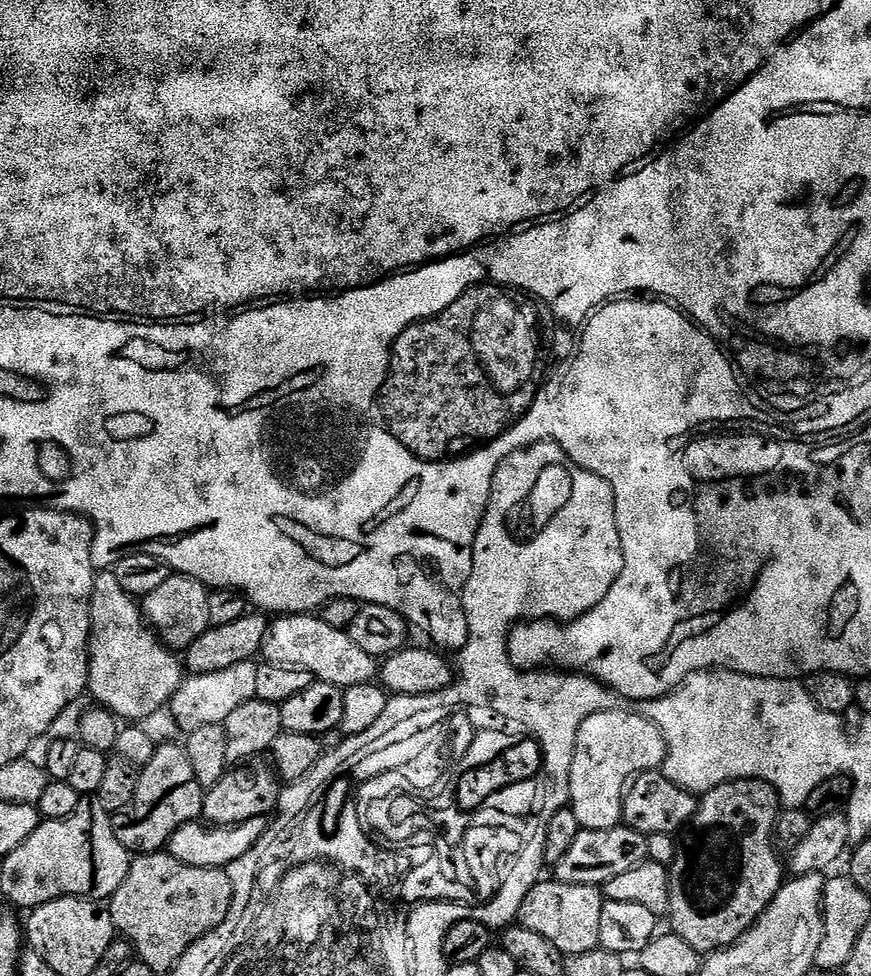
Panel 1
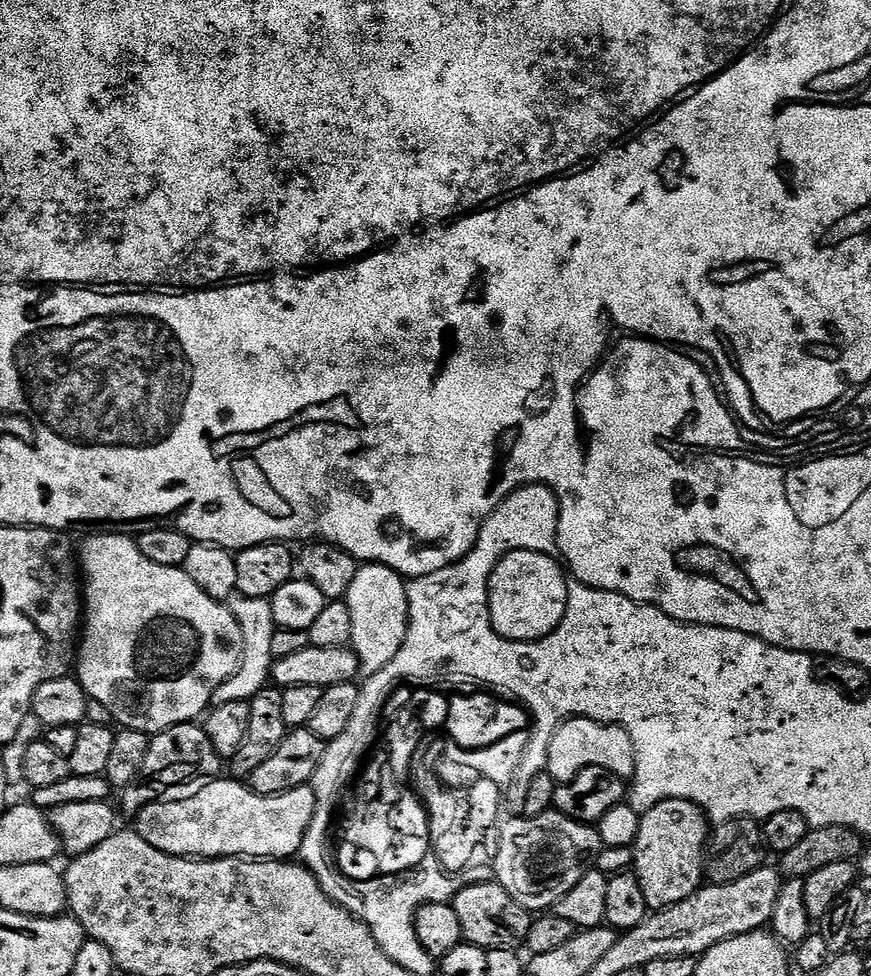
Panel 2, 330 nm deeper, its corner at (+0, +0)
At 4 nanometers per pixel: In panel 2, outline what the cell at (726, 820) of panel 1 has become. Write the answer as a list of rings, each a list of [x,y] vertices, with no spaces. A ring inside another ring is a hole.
[[[689,800],[658,802],[658,806],[641,815],[638,838],[632,848],[632,863],[649,909],[669,908],[701,888],[706,880],[704,858],[709,839],[708,817]]]

